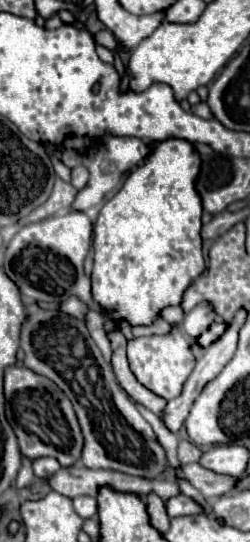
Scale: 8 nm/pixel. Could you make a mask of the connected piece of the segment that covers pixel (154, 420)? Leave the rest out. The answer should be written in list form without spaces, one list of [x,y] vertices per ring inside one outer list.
[[[138,405],[138,411],[140,411],[140,413],[142,413],[142,417],[152,425],[152,429],[154,429],[154,433],[156,433],[156,437],[158,437],[160,445],[162,445],[162,447],[164,447],[164,451],[166,451],[166,459],[168,459],[168,463],[170,463],[172,467],[178,467],[178,465],[180,465],[180,463],[178,463],[178,457],[176,457],[178,437],[176,437],[174,433],[170,433],[170,431],[162,425],[160,417],[158,417],[158,415],[154,415],[152,411],[148,411],[146,407]]]

